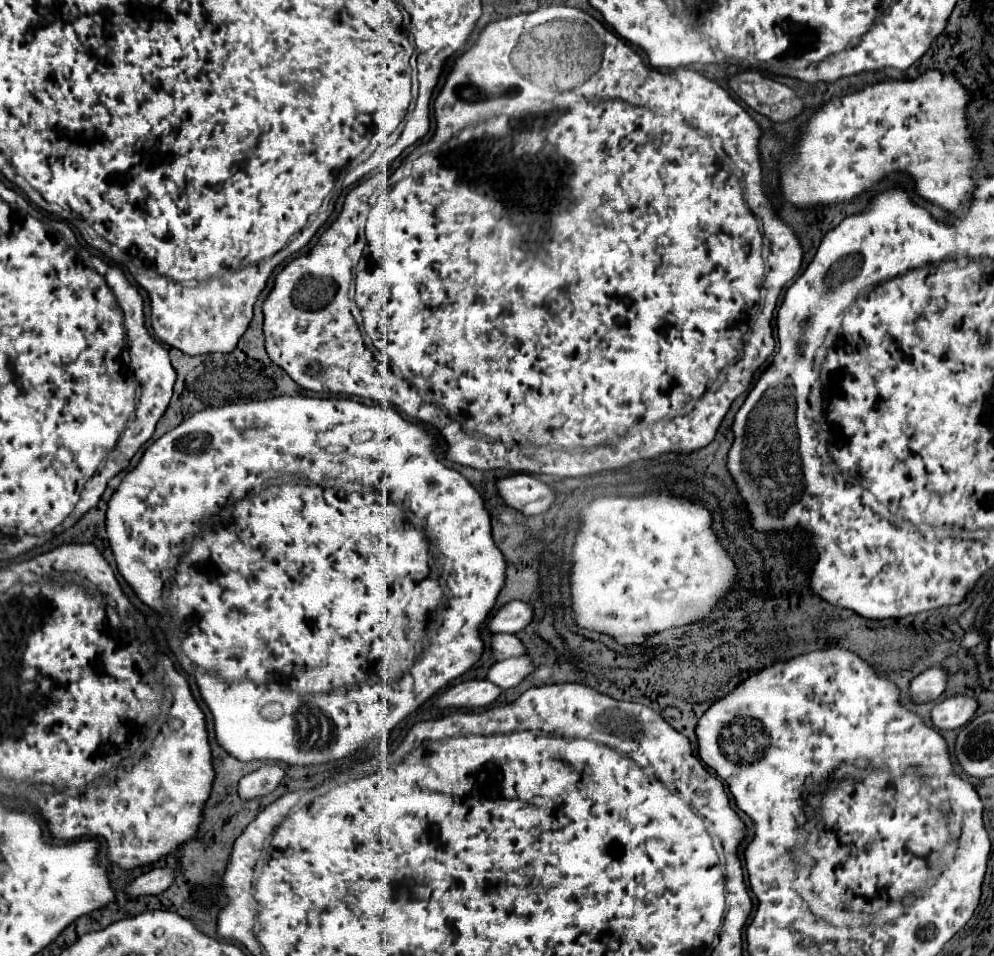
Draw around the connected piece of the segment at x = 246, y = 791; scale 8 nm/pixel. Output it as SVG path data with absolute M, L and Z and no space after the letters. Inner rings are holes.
M264 764L262 768L254 770L252 774L244 776L240 780L240 796L242 798L258 798L264 796L268 792L272 792L280 780L284 778L284 768L280 768L278 764Z

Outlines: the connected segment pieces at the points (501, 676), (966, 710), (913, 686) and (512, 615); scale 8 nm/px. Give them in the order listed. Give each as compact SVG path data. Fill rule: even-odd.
M518 656L518 658L506 658L502 662L496 662L488 670L488 680L496 684L498 688L514 688L518 686L528 674L532 672L532 662L528 656Z
M954 696L954 698L946 698L944 702L936 704L932 708L932 724L938 730L956 730L962 728L972 714L976 712L976 700L968 698L968 696Z
M942 668L924 670L908 686L910 702L914 702L914 704L932 702L944 692L944 686L946 686L946 672Z
M508 602L504 604L488 622L488 630L492 634L496 632L508 632L508 634L516 634L518 630L526 628L532 620L532 606L526 602Z

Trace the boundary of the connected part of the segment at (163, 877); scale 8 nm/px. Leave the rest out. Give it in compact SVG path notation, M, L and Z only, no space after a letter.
M152 868L150 872L138 876L134 882L130 882L124 892L130 898L140 898L140 896L156 896L162 894L170 884L172 884L174 872L168 868Z

